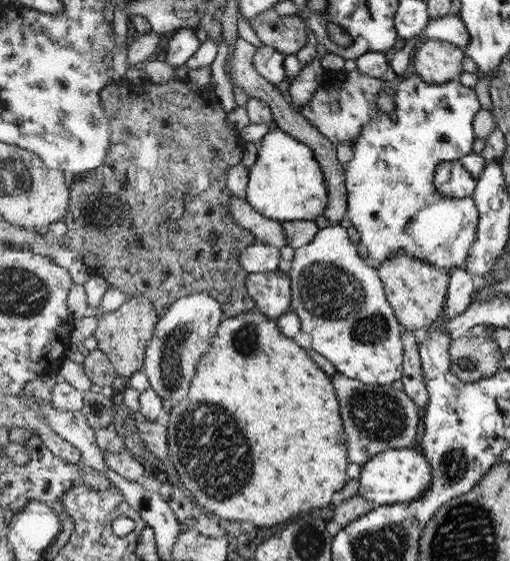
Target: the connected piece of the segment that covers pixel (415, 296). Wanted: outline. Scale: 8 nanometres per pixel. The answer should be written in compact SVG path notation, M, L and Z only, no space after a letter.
M403 251L385 259L378 267L388 301L404 329L419 334L429 328L433 321L441 320L447 302L447 282L450 282L450 277L444 270L419 257L411 257Z

